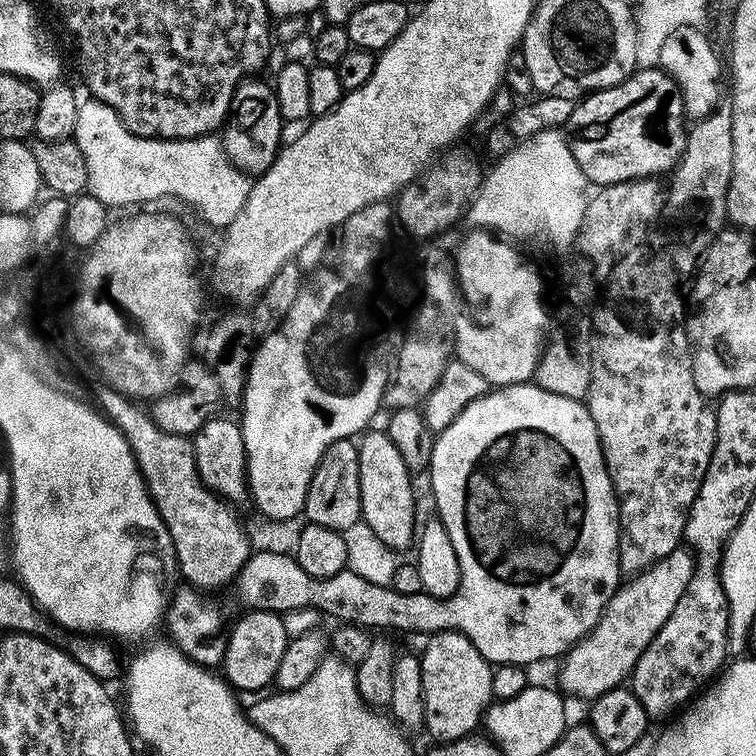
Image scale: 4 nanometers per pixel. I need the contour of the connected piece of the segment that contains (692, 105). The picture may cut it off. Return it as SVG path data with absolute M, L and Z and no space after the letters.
M679 26L678 30L666 38L662 45L659 67L668 75L673 76L680 88L680 95L684 97L686 112L689 117L703 118L721 107L720 95L725 95L726 88L720 83L726 80L726 64L720 61L712 40L703 32L700 26Z

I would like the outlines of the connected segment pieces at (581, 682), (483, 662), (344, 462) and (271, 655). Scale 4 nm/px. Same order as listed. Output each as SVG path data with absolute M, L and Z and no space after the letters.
M681 546L645 572L625 579L604 607L595 627L563 657L559 684L563 693L591 702L606 690L619 687L631 675L639 656L678 605L686 586L690 586L695 565L693 553Z
M440 630L431 637L420 656L422 666L422 694L424 695L423 727L433 736L433 741L447 742L471 736L481 727L493 703L493 665L460 632Z
M351 439L339 440L326 449L322 454L322 458L318 462L318 466L314 470L314 474L310 478L310 486L306 490L306 498L304 499L303 519L310 524L318 526L326 526L335 532L347 533L348 528L352 528L357 523L361 523L360 515L360 475L358 474L358 454L359 447Z
M248 610L243 614L245 616L233 626L232 633L227 633L222 676L233 689L241 693L256 692L275 681L278 662L282 662L282 654L286 654L290 637L281 613Z

